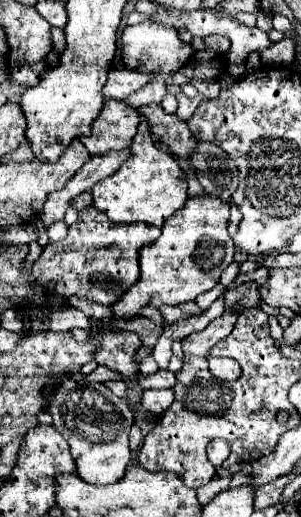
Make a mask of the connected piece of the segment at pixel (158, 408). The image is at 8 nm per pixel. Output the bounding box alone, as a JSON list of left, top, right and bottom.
[141,390,173,416]

